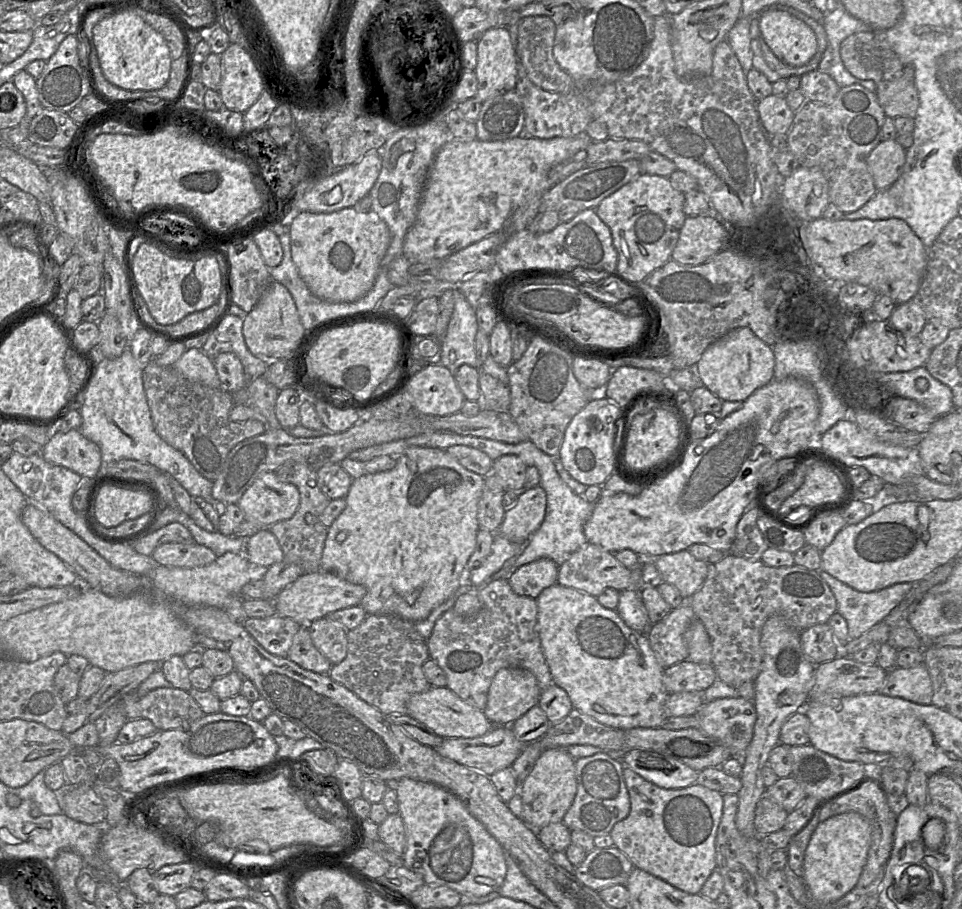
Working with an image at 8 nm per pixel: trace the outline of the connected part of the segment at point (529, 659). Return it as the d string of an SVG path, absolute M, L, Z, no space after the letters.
M507 578L478 588L479 612L464 617L453 608L448 609L435 622L427 647L430 659L445 672L447 687L462 700L483 711L492 679L502 668L529 670L541 692L554 682L537 631L536 599L514 593Z

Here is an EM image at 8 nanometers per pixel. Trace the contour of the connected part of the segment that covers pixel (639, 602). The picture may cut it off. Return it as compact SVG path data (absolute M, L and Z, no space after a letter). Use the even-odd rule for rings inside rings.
M637 590L621 591L616 611L630 628L638 632L647 634L652 625L640 592Z

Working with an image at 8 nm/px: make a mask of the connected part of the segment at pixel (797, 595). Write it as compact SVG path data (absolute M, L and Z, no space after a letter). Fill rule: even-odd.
M726 553L719 562L708 564L708 575L702 587L690 598L690 604L710 636L712 665L717 678L735 689L745 682L754 682L761 671L761 630L768 618L780 615L791 626L803 631L816 624L827 623L837 612L836 598L819 571L796 564L789 567L771 567L762 560L751 561L731 553Z

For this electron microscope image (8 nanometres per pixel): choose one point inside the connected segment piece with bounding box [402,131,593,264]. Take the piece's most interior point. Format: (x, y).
(474, 186)

